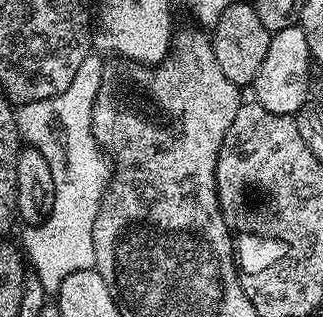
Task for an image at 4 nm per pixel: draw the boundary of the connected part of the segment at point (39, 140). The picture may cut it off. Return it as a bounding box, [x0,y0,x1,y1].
[16,56,114,296]

